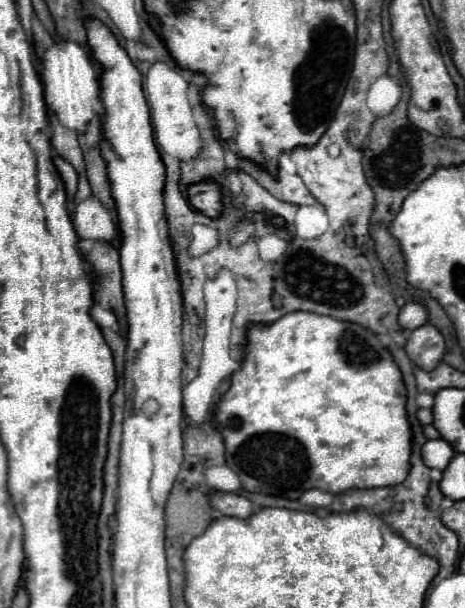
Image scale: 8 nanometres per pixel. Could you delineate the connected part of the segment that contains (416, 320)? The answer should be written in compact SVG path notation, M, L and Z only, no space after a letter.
M406 303L402 309L400 309L400 317L398 317L400 325L404 329L418 329L420 325L426 325L428 323L428 311L424 305L420 303Z

